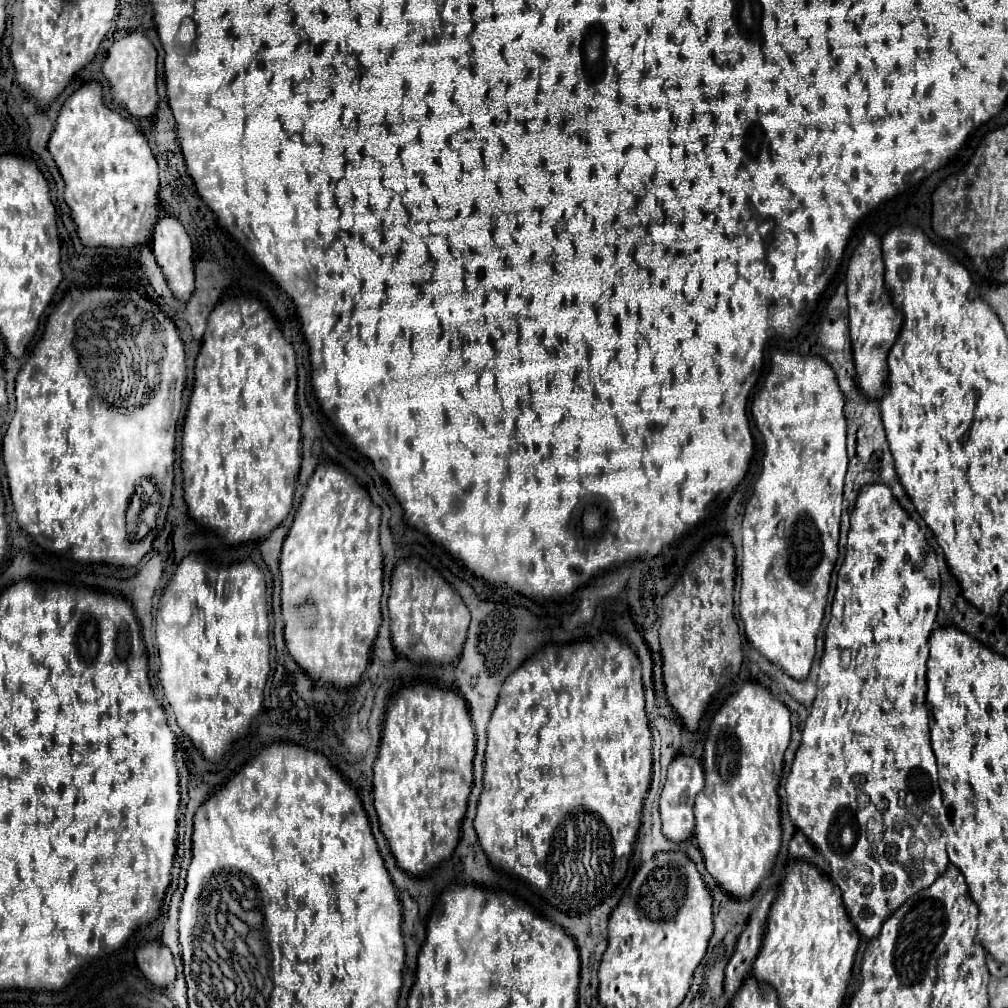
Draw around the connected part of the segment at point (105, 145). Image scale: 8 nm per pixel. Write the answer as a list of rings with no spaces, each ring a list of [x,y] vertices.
[[[98,81],[84,83],[66,99],[48,151],[66,183],[64,199],[84,245],[132,247],[148,243],[160,213],[156,159],[138,127],[104,103]]]

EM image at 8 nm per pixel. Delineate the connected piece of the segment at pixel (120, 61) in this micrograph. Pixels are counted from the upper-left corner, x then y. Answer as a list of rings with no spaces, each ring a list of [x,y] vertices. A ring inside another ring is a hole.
[[[130,33],[118,41],[114,41],[108,49],[108,57],[102,67],[106,79],[112,85],[114,99],[120,107],[128,109],[134,117],[150,117],[158,107],[156,93],[156,49],[150,39],[142,33]]]

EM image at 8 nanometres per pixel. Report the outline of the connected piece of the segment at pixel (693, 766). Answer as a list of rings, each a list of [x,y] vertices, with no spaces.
[[[678,755],[672,759],[666,775],[666,783],[660,795],[660,819],[662,819],[662,833],[670,841],[686,841],[694,833],[694,797],[704,787],[704,773],[702,763],[690,755]]]

